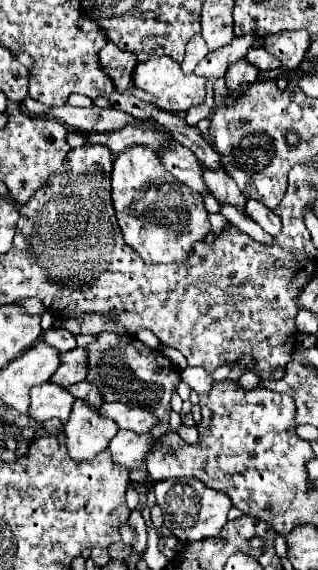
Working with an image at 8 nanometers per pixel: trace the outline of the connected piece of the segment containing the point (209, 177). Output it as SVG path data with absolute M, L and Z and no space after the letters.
M203 167L203 181L221 205L229 203L229 205L235 205L237 209L243 211L243 205L245 205L247 199L243 197L243 193L237 189L235 181L225 173L223 167L219 167L219 169Z

